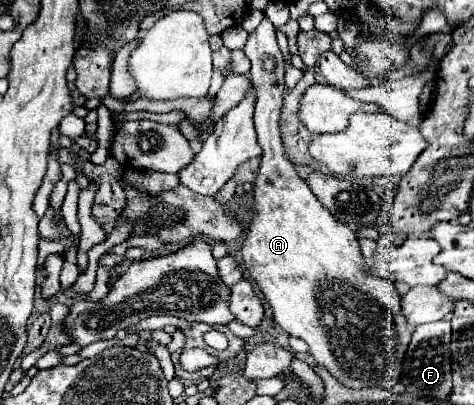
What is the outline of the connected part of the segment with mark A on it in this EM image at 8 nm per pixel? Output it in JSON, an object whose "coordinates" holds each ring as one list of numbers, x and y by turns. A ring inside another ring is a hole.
{"coordinates":[[263,18,257,30,249,34,243,52,251,60,251,80,257,96,255,130,263,148,255,182,255,214,241,248,243,262,271,304,277,324,289,336,305,340,315,362,323,364,331,376,347,388,391,388,401,378,401,364,411,340,411,330,401,312,401,296,395,284,367,272,355,232,327,212,285,154,279,134,279,112,285,92,285,60,277,46,275,26,269,18]]}

